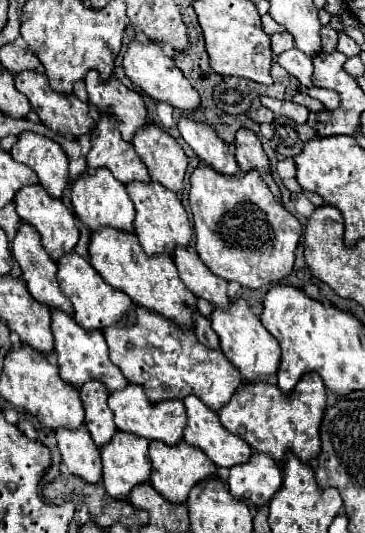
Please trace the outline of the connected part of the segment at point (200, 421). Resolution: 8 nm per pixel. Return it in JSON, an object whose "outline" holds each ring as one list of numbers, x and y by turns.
{"outline":[[186,396,184,406,188,416,184,440,188,444,202,448,206,456,220,468,230,468,250,458,252,448,248,448,248,442,228,432,220,424,218,414,212,408,208,408,200,398]]}

